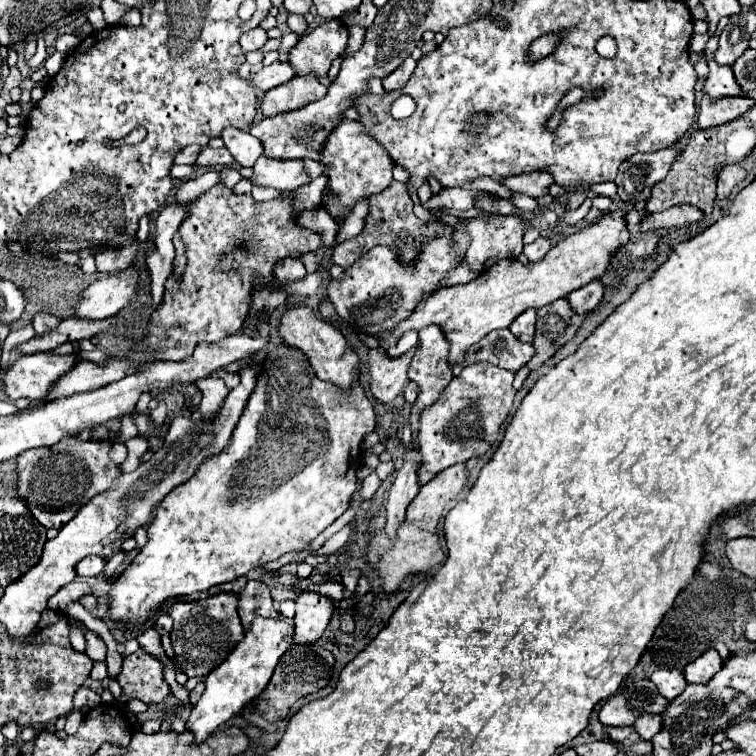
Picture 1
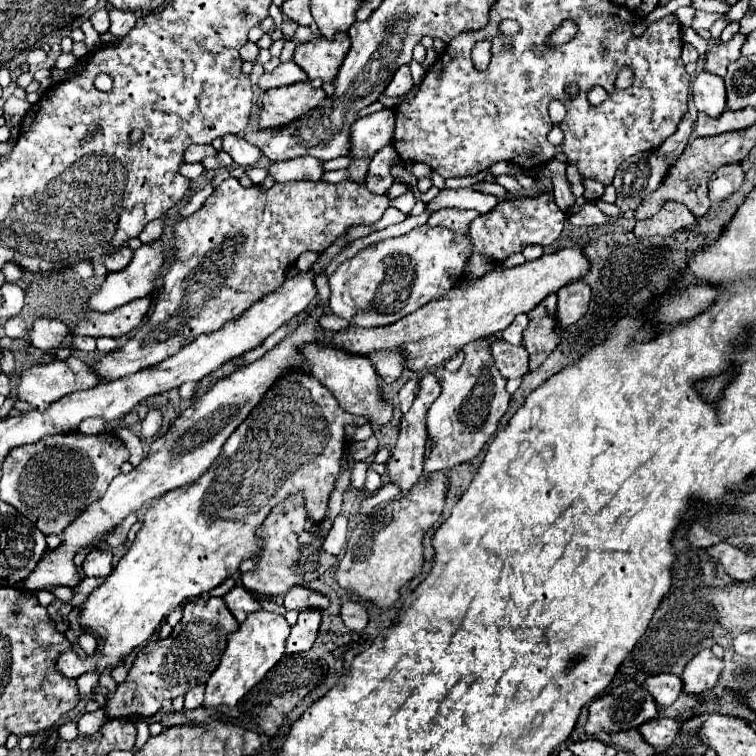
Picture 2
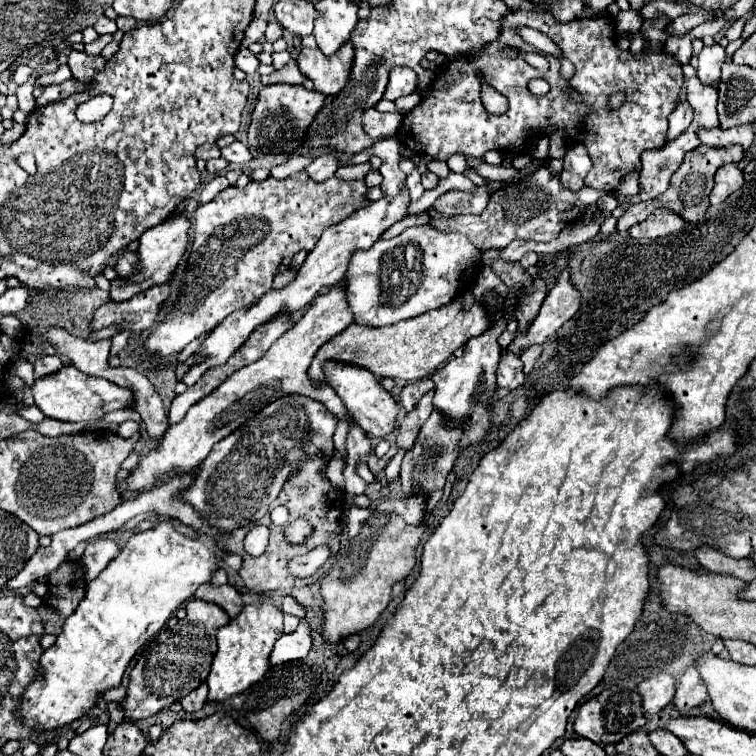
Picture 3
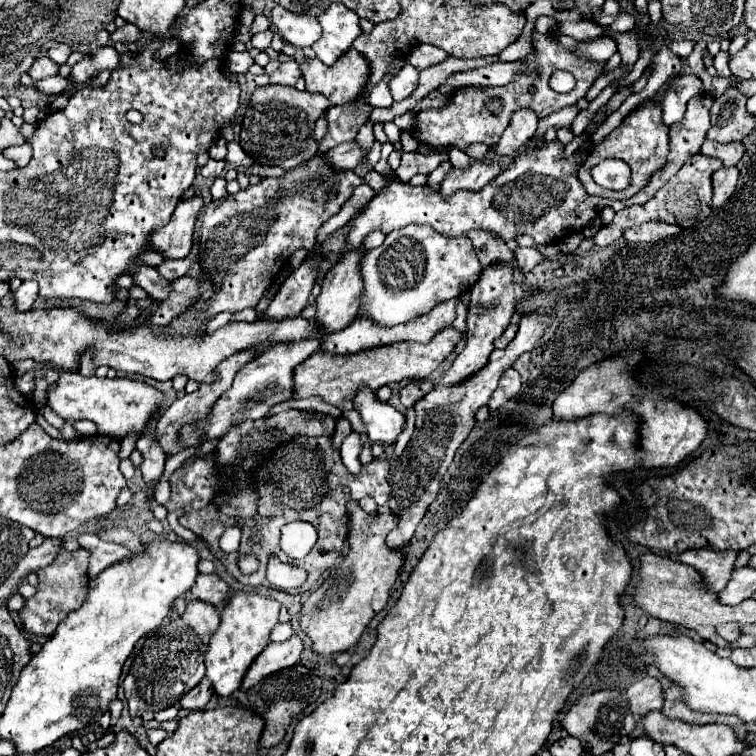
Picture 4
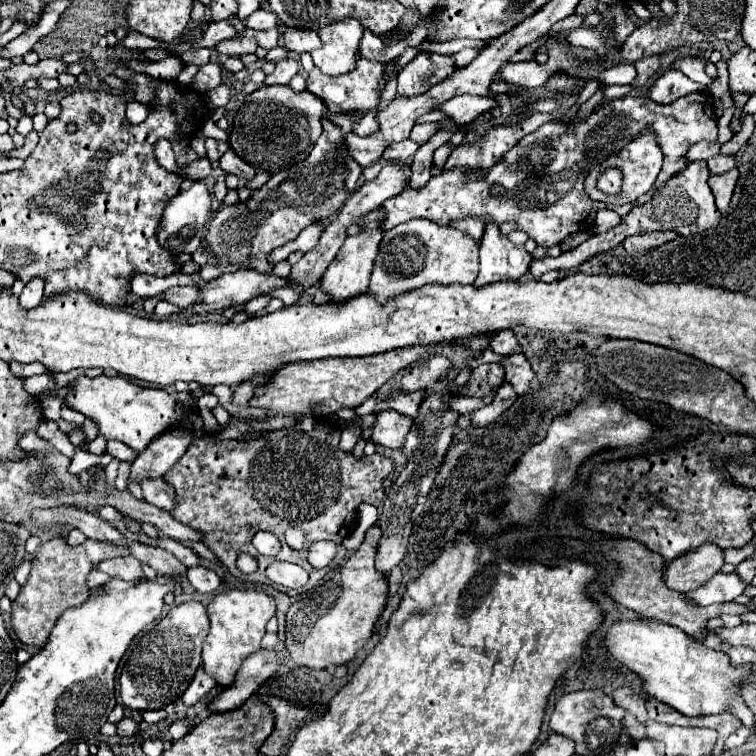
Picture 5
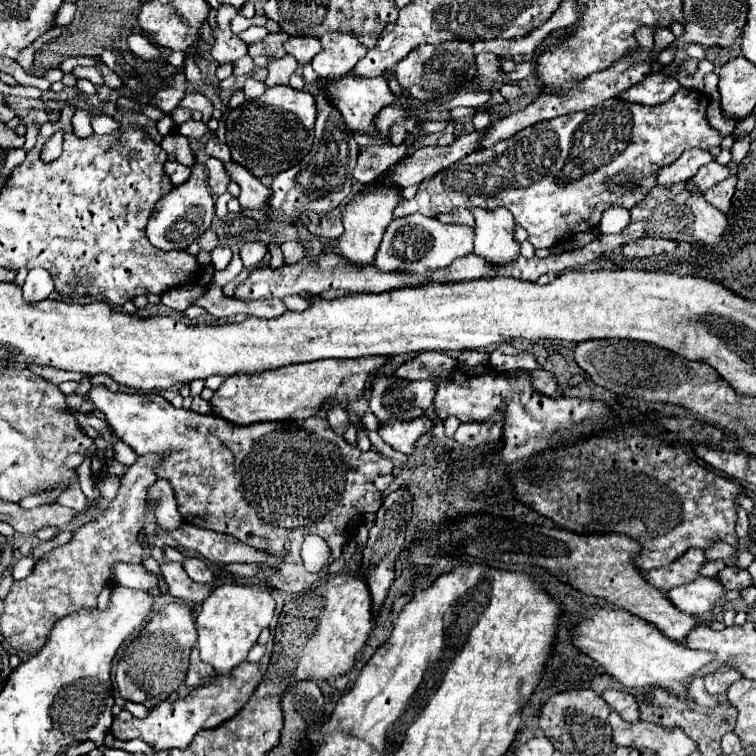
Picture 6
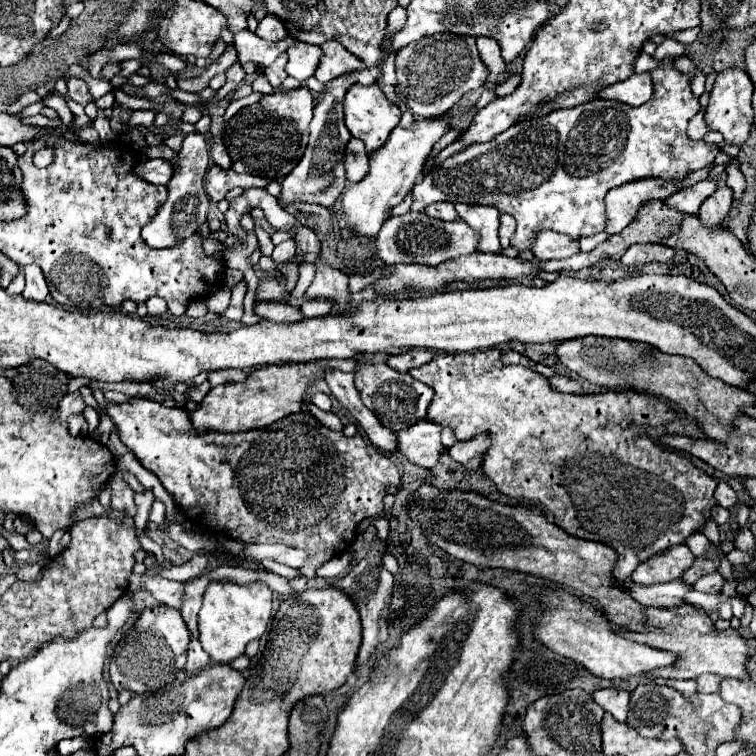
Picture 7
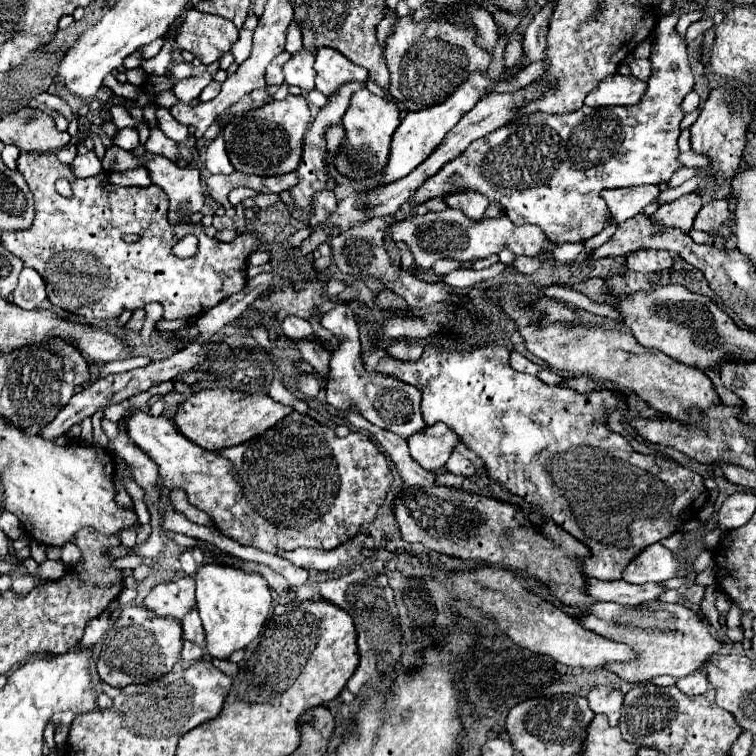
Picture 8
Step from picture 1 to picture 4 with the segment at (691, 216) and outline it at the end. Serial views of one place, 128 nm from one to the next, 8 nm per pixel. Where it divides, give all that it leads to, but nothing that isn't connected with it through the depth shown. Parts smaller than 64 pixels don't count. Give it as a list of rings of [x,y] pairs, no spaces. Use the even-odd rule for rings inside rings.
[[[646,222],[640,226],[634,226],[630,230],[624,232],[624,238],[628,242],[656,242],[656,240],[664,240],[668,236],[678,234],[680,228],[674,224],[666,224],[666,222]]]

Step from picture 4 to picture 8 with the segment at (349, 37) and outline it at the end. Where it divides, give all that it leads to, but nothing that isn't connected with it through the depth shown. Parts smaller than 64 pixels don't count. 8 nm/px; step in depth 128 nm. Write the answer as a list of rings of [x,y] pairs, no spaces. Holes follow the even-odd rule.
[[[318,48],[314,70],[316,70],[316,90],[320,90],[324,96],[336,94],[336,90],[342,84],[348,82],[364,84],[368,78],[366,68],[346,60],[346,56],[342,56],[334,48]]]

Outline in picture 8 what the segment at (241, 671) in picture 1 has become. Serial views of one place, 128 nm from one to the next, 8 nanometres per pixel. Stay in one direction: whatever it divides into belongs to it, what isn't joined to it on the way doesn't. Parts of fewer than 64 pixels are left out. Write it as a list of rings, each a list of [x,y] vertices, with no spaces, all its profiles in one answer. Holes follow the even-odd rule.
[[[222,562],[200,566],[194,574],[196,580],[196,608],[206,632],[206,650],[212,658],[228,658],[234,650],[246,648],[264,628],[270,616],[272,592],[268,582],[256,572],[244,572]]]

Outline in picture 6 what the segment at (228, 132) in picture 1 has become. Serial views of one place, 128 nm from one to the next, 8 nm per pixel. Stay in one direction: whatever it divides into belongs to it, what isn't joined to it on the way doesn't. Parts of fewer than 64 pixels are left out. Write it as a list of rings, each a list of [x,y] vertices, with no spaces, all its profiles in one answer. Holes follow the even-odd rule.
[[[199,93],[186,94],[180,102],[179,107],[187,108],[193,112],[201,112],[203,115],[202,121],[205,124],[212,118],[214,109],[212,103],[204,95]],[[228,162],[226,164],[226,170],[230,172],[232,180],[242,190],[240,196],[238,196],[238,202],[240,202],[240,208],[242,210],[264,210],[264,212],[270,210],[270,204],[268,204],[268,200],[272,196],[272,190],[270,188],[266,188],[254,174],[250,174],[240,164]]]

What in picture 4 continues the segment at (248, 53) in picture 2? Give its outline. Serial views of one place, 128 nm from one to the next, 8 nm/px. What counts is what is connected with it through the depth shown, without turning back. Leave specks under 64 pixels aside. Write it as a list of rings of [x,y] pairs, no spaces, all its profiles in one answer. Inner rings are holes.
[[[232,50],[232,52],[228,52],[226,58],[228,58],[226,60],[226,68],[228,68],[230,74],[246,74],[248,68],[254,64],[254,60],[250,58],[248,52],[236,52],[236,50]]]

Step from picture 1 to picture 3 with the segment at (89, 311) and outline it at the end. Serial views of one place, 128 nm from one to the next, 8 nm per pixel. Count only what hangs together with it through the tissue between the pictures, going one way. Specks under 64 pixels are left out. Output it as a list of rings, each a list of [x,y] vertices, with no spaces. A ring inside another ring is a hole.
[[[178,212],[178,214],[172,214],[168,220],[164,220],[164,224],[158,224],[150,230],[146,230],[140,238],[140,250],[138,250],[138,258],[140,258],[140,272],[128,276],[128,278],[120,278],[120,280],[114,280],[112,282],[112,288],[110,288],[110,300],[114,302],[124,302],[124,300],[130,300],[132,296],[152,288],[152,286],[158,286],[158,284],[166,284],[170,274],[174,272],[174,268],[178,266],[184,250],[186,250],[186,244],[188,244],[188,228],[190,228],[190,220],[186,216],[186,212]]]

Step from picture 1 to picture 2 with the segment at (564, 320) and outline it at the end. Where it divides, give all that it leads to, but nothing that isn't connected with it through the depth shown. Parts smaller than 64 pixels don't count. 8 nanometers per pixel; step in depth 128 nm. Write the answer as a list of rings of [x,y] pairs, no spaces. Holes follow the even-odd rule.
[[[548,294],[536,308],[526,314],[530,322],[522,332],[520,346],[530,354],[530,370],[536,370],[560,342],[560,330],[554,328],[554,308],[556,294]]]

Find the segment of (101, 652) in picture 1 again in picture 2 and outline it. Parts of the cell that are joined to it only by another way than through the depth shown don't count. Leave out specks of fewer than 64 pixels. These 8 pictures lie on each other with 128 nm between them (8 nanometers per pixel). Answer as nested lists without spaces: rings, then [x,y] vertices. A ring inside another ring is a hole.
[[[88,672],[86,676],[80,676],[77,680],[79,692],[84,696],[94,696],[96,694],[96,686],[98,686],[98,674],[96,672]]]

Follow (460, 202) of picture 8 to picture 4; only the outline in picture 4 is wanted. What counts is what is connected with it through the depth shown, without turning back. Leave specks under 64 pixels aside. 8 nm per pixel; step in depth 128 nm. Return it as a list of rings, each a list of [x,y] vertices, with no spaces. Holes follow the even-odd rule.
[[[516,248],[514,250],[514,260],[512,262],[494,262],[488,268],[482,270],[478,282],[470,290],[470,312],[468,312],[468,326],[466,326],[466,346],[464,350],[456,356],[454,364],[450,370],[444,372],[440,386],[452,386],[460,384],[462,380],[470,378],[474,372],[486,366],[486,360],[490,352],[494,350],[494,340],[506,330],[506,326],[511,323],[516,306],[516,294],[514,294],[514,268],[522,270],[524,274],[530,272],[536,264],[544,262],[544,256],[536,248]]]

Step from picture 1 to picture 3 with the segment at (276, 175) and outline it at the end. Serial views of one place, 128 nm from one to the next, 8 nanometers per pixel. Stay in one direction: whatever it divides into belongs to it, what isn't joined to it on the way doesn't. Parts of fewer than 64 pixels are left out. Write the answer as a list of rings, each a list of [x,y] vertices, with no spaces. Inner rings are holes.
[[[328,152],[328,154],[320,154],[314,158],[314,162],[310,166],[306,166],[306,172],[310,178],[314,180],[326,180],[330,176],[334,176],[334,172],[342,166],[342,160],[336,152]]]

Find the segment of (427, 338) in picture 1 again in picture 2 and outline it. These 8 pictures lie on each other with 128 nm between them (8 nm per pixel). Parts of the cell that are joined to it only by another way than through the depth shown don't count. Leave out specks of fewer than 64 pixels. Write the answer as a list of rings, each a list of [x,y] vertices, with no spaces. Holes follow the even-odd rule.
[[[426,374],[420,378],[420,390],[416,394],[416,400],[412,404],[412,408],[408,410],[408,414],[402,416],[400,420],[400,436],[396,442],[396,448],[392,452],[392,458],[388,460],[386,468],[388,468],[388,476],[392,482],[398,482],[402,492],[408,492],[420,478],[422,474],[422,466],[424,466],[424,440],[426,440],[426,412],[430,408],[430,404],[438,398],[440,392],[440,384],[436,380],[434,374]]]

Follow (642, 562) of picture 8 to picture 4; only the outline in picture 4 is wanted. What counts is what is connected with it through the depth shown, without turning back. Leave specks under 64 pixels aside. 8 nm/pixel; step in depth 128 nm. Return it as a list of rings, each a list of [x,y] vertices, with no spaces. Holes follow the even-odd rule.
[[[690,548],[678,556],[682,564],[690,564],[710,592],[720,592],[732,576],[736,552],[734,550],[712,550],[712,548]]]

